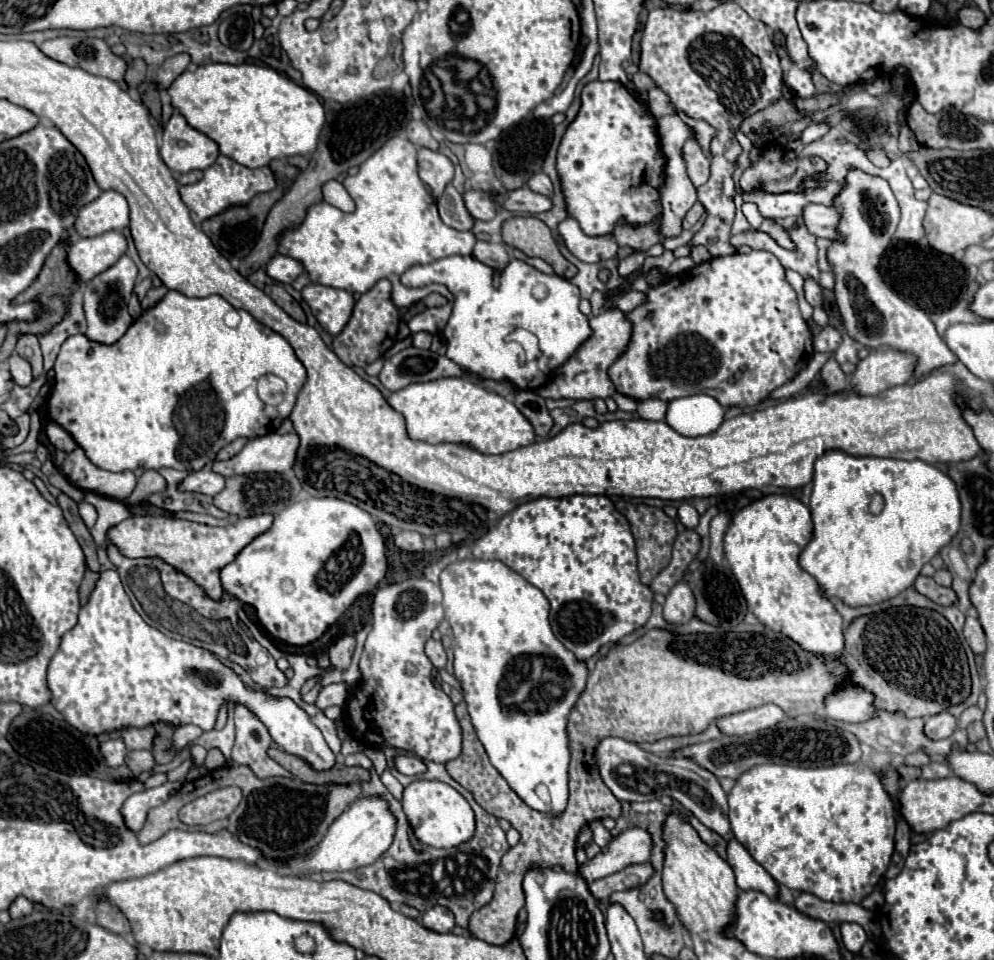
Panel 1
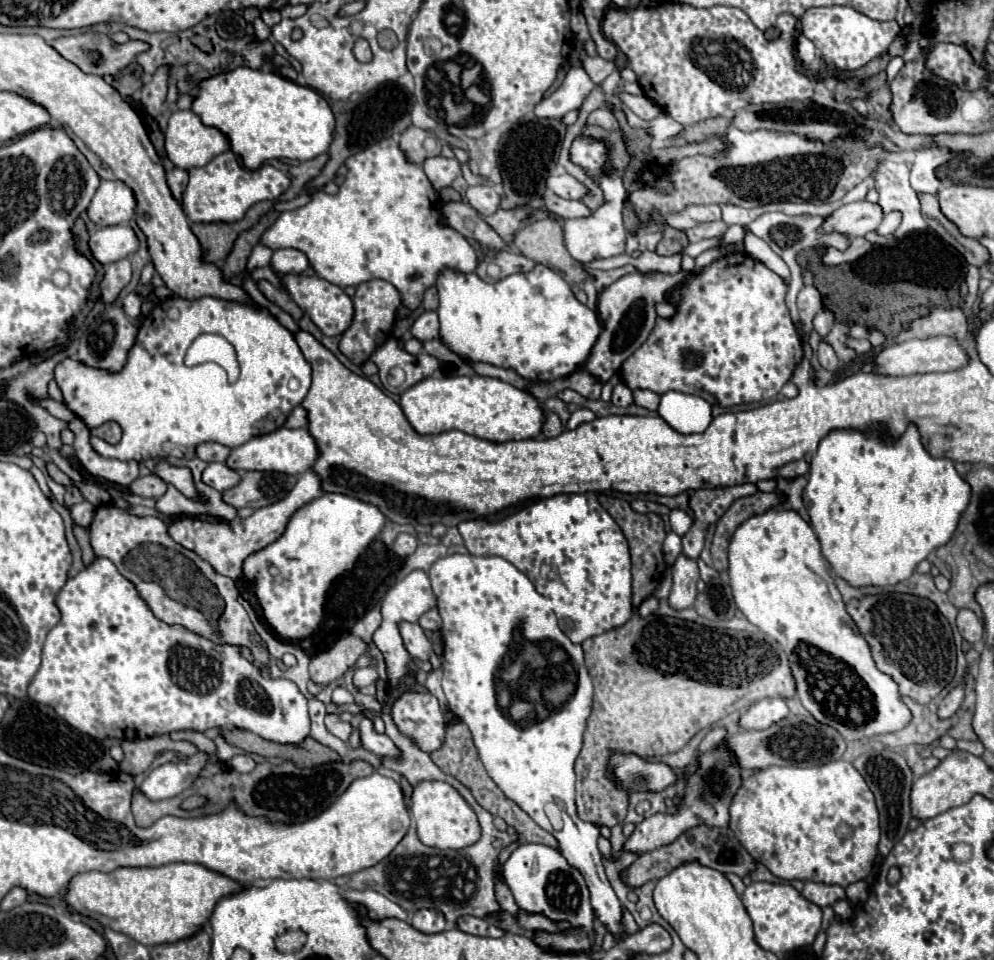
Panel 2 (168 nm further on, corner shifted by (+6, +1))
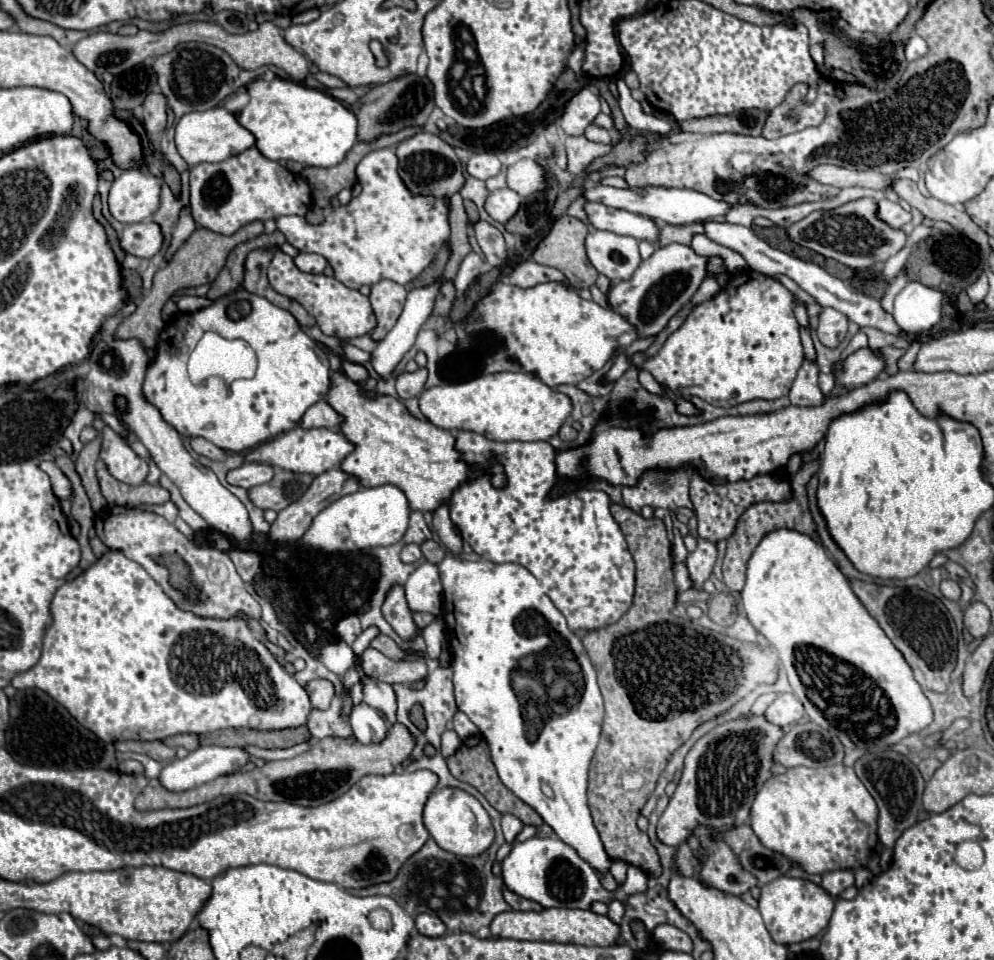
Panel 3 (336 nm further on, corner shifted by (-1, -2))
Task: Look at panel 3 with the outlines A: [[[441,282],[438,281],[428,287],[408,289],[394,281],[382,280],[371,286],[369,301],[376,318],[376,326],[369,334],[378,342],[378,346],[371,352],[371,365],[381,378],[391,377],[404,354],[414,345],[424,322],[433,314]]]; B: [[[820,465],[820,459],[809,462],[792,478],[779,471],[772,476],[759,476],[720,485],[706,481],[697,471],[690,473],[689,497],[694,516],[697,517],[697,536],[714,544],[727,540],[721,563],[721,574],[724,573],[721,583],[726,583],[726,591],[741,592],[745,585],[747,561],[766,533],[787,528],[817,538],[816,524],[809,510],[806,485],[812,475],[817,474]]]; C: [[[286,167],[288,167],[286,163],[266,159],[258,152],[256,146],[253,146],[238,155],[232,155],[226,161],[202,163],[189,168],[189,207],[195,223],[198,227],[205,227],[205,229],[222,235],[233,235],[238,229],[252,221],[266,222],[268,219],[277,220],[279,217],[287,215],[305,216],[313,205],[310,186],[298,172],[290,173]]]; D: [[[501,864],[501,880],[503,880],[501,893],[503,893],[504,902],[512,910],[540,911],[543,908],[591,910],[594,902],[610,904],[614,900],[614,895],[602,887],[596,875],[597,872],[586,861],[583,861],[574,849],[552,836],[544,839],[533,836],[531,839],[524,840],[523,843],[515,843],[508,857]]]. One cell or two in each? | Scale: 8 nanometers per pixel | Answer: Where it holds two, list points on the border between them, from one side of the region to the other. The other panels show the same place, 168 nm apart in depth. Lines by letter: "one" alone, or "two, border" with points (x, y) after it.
A: two, border (408, 289), (403, 308), (397, 320), (378, 342)
B: two, border (789, 478), (788, 498), (778, 501), (761, 500), (750, 504), (737, 518), (728, 539)
C: one
D: two, border (503, 884), (517, 894), (535, 901), (542, 908)

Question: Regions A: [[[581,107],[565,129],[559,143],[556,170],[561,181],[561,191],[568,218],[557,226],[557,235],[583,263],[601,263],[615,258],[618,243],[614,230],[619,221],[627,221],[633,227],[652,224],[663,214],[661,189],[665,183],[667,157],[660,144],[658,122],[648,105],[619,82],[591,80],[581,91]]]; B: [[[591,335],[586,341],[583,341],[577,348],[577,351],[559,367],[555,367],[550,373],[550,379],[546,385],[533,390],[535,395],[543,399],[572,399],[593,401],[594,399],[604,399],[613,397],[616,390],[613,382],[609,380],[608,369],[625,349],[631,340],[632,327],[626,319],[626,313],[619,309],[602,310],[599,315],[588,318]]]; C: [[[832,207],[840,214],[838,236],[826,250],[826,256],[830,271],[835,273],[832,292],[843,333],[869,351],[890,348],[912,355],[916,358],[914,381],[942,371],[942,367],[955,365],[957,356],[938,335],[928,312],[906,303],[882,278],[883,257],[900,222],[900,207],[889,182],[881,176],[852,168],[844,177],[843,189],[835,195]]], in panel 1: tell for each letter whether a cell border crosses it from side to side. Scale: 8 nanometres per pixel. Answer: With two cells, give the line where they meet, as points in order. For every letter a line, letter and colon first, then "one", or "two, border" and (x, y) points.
A: two, border (568, 217), (571, 216), (587, 235), (602, 236), (609, 233), (613, 234)
B: one
C: one

